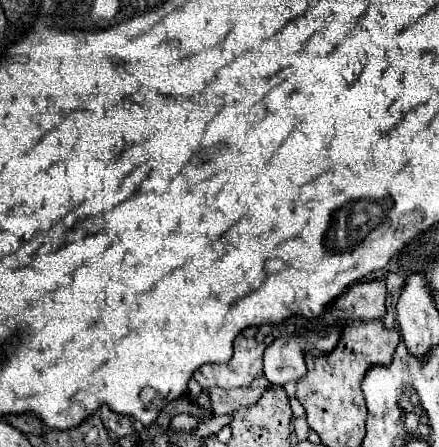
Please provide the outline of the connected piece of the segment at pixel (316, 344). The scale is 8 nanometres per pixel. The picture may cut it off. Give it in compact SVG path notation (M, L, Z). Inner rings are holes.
M333 323L323 333L321 331L309 331L309 335L281 335L265 349L263 367L265 377L273 385L285 385L285 383L297 383L305 375L305 353L329 353L339 337L341 327Z

